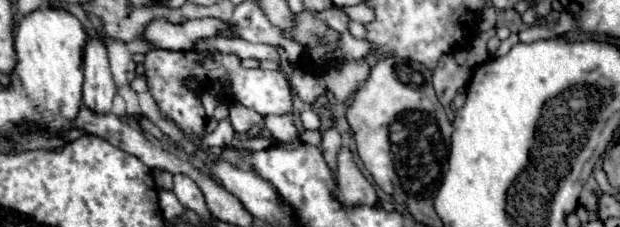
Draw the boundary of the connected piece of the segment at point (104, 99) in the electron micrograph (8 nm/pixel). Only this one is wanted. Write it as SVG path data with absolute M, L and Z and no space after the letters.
M88 36L84 48L84 106L100 114L110 112L114 94L106 44L98 36Z

